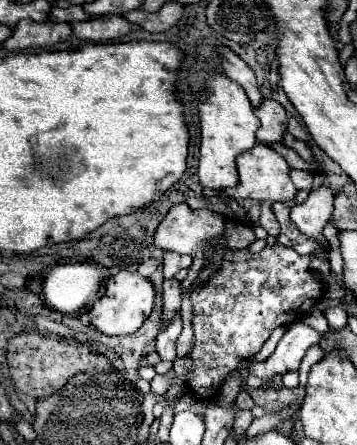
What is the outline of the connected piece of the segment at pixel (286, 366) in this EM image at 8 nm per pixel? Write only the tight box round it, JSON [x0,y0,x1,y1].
[249,323,321,383]

